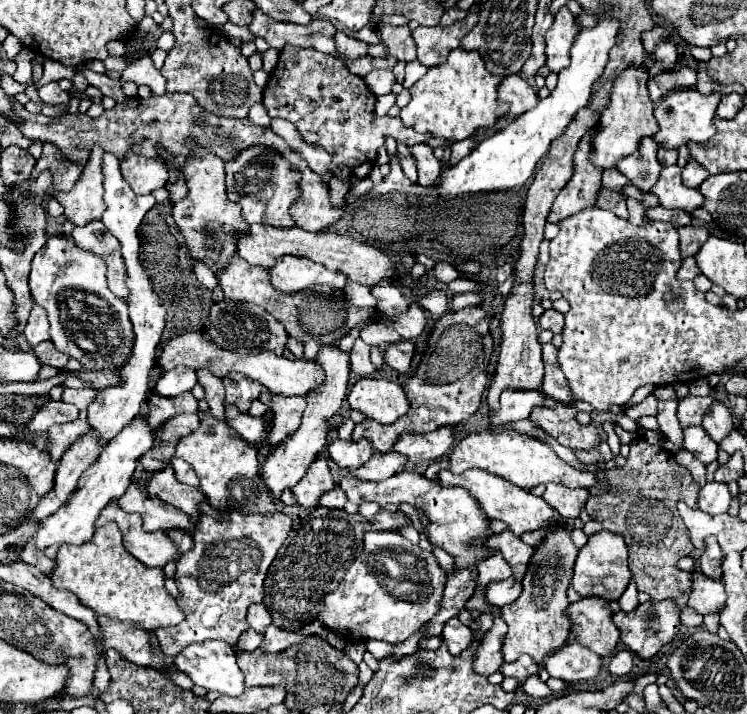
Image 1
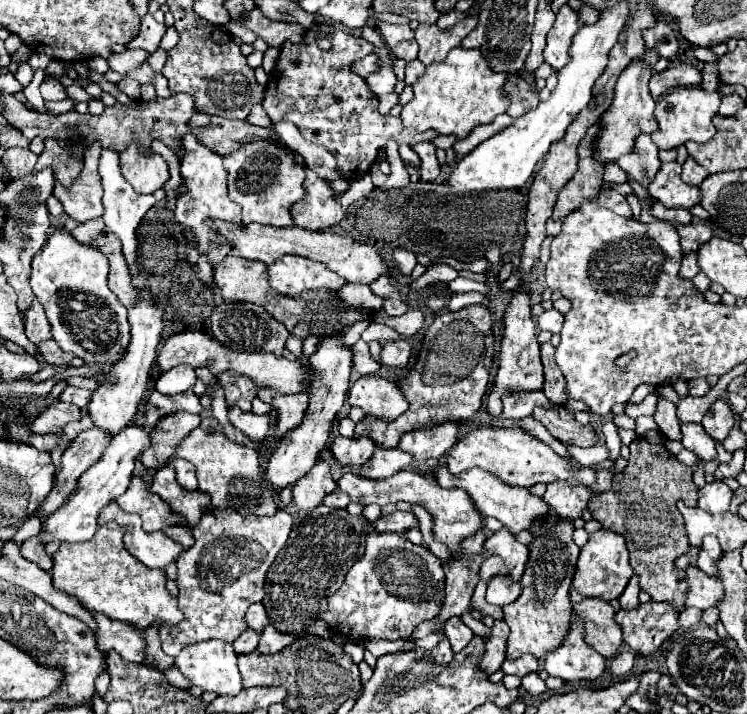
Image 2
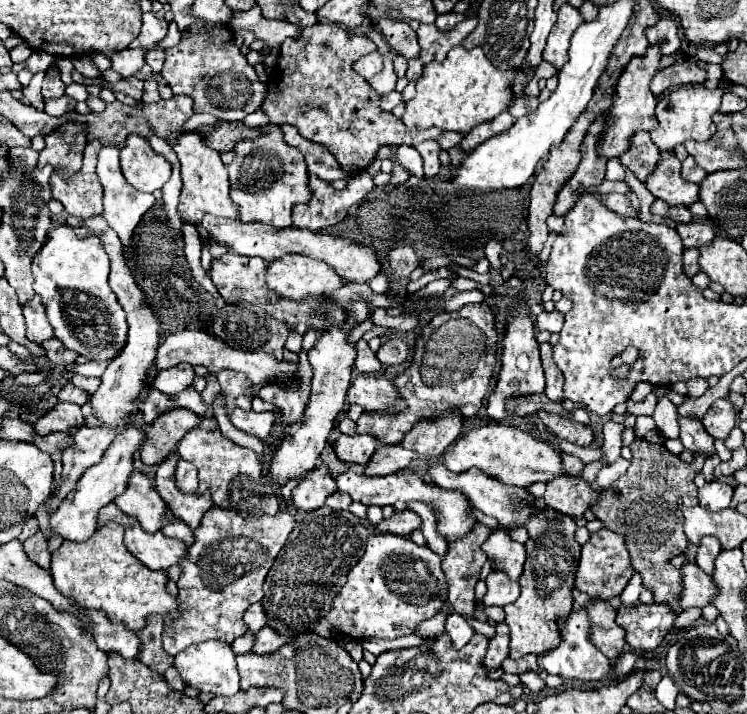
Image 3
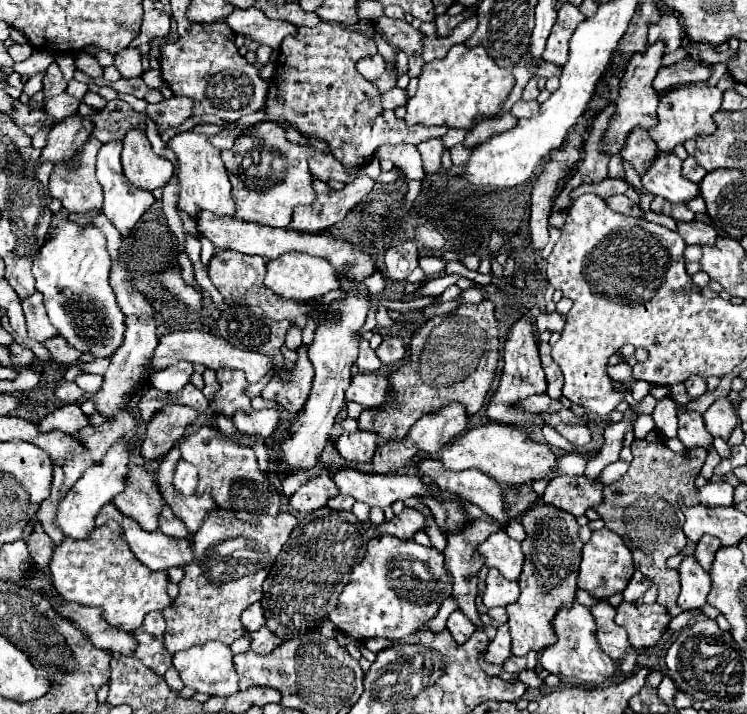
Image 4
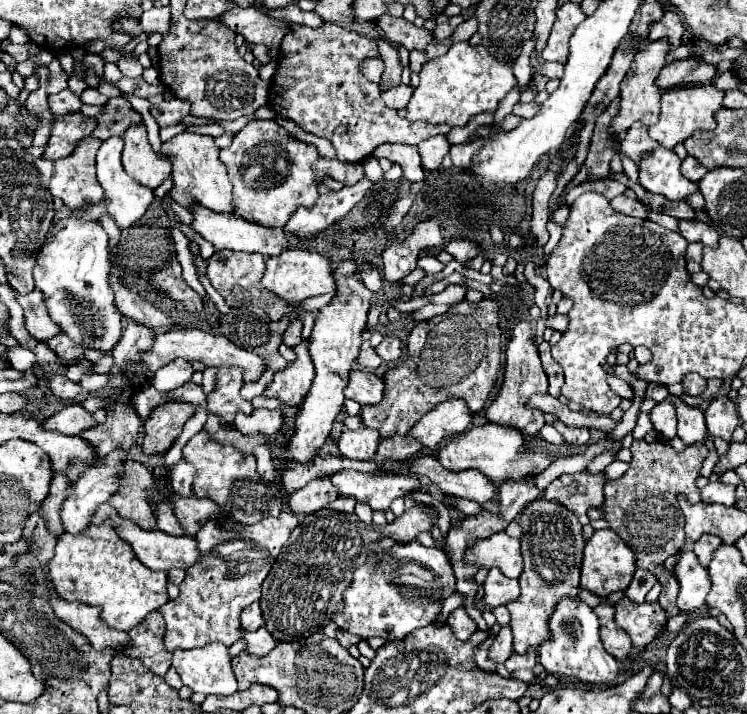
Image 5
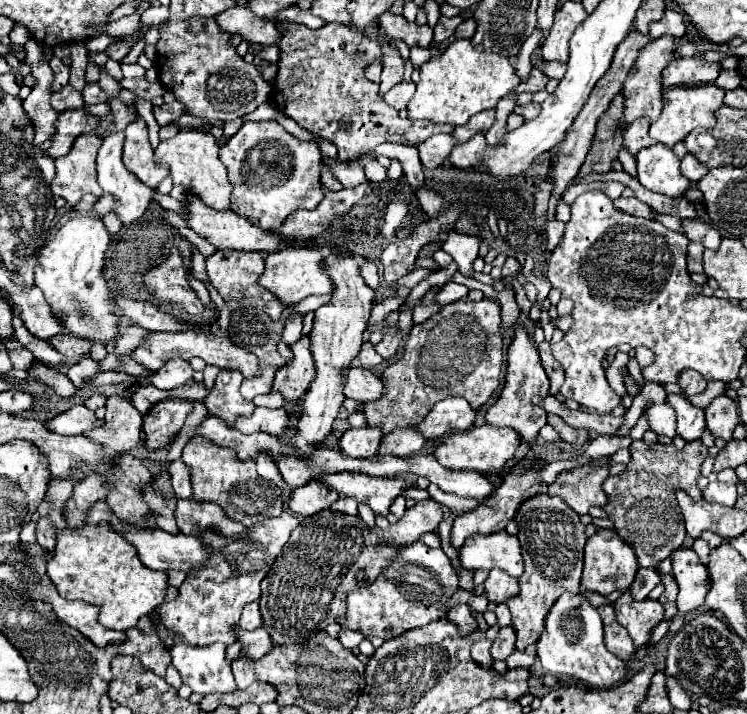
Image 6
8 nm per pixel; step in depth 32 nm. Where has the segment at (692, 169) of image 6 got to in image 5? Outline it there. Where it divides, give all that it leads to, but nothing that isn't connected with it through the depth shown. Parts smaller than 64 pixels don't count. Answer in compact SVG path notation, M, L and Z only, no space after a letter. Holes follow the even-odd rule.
M686 156L686 158L682 160L682 174L684 174L688 180L698 182L706 172L708 172L708 170L702 168L702 164L698 164L698 160L694 160L692 156Z

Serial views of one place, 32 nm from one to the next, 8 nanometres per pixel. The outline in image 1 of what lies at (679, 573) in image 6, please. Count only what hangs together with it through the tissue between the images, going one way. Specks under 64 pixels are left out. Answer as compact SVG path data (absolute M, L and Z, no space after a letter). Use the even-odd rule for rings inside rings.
M698 570L690 572L690 580L692 580L692 592L688 598L690 608L698 610L700 614L708 614L722 608L722 604L726 602L726 592L720 580L710 580Z

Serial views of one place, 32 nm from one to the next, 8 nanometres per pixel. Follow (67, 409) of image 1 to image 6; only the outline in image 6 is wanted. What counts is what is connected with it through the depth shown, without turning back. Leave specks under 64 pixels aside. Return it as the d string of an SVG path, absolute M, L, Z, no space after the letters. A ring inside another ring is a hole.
M80 404L80 406L72 406L70 410L58 414L46 426L52 432L72 436L72 434L84 434L88 430L100 428L100 424L104 424L104 420L96 418L96 414L92 410L88 410L84 404Z

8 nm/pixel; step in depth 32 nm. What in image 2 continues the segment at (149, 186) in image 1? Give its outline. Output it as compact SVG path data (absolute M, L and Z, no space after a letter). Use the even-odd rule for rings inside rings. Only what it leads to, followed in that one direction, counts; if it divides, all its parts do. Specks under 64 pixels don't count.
M132 140L124 152L120 152L122 176L140 194L152 194L162 188L170 178L168 164L162 156L146 150L138 140Z

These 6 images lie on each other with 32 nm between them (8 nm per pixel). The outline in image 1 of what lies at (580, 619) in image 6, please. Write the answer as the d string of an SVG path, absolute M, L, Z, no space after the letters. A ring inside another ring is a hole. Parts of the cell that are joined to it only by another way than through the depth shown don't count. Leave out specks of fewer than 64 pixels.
M570 632L570 638L560 648L560 652L554 652L544 660L544 668L552 678L560 678L566 682L592 680L602 670L602 656L578 644L574 632Z

